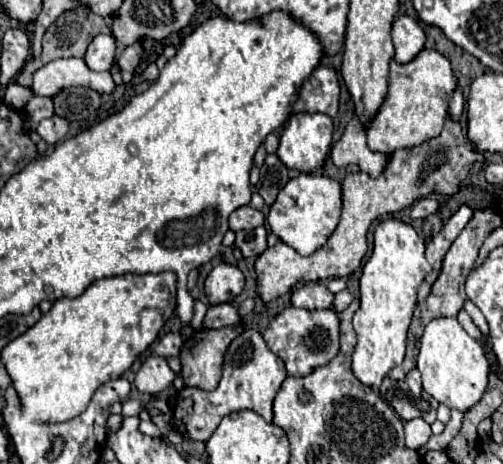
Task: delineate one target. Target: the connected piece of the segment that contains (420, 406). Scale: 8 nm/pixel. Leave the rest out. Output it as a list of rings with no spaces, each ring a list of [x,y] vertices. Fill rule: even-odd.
[[[417,372],[407,374],[405,380],[385,378],[379,388],[383,400],[395,408],[403,420],[423,418],[427,424],[435,422],[435,412],[439,402],[427,394],[417,378]]]

